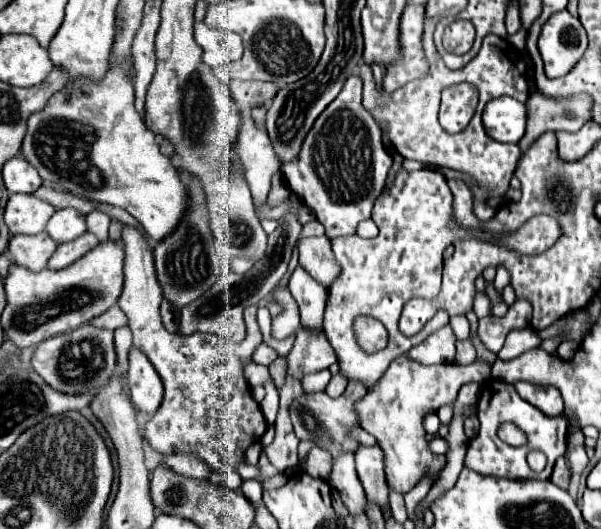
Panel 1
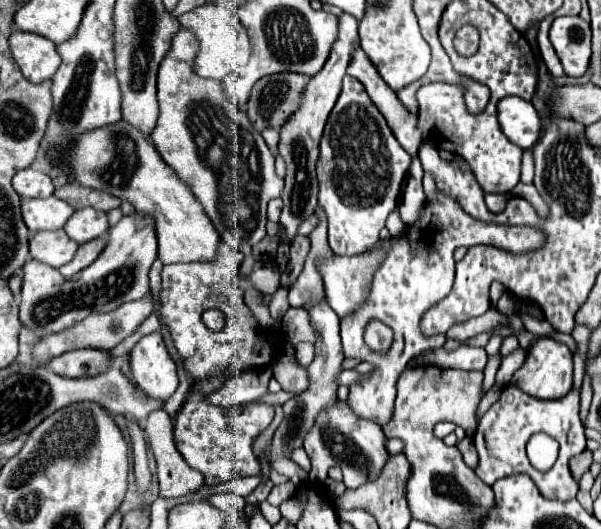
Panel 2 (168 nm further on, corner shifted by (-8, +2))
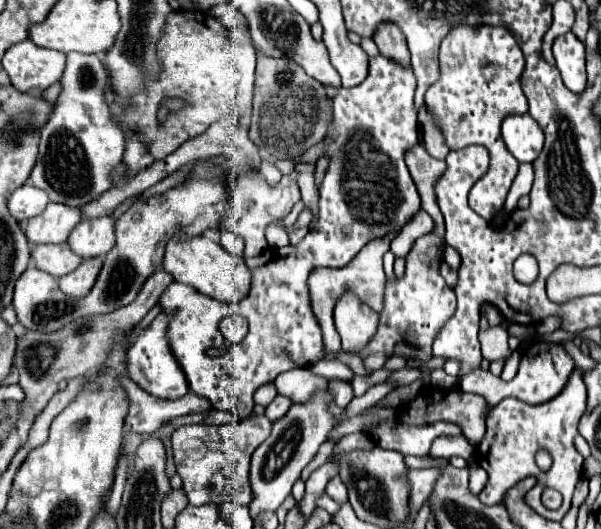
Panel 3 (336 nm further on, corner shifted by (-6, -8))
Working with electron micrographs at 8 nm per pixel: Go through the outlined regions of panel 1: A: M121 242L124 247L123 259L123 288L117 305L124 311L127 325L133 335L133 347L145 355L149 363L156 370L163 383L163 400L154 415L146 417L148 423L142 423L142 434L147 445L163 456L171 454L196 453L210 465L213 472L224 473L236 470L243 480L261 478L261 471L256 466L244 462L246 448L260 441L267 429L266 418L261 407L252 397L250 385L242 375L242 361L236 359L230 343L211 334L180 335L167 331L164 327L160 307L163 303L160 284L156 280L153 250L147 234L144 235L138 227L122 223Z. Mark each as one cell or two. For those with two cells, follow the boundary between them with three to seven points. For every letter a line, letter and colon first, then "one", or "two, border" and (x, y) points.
A: one

